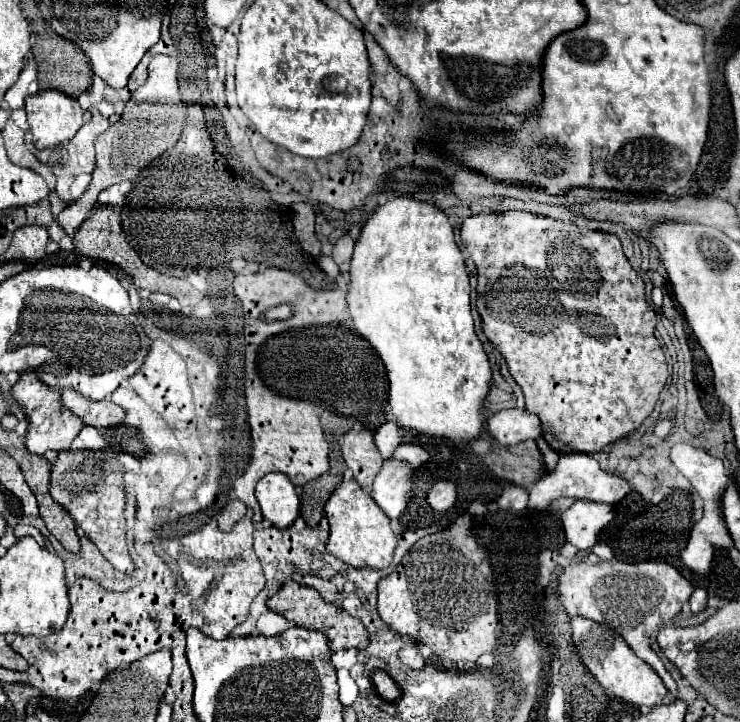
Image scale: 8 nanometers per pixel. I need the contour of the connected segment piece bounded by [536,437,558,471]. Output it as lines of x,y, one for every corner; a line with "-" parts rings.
540,437
536,443
538,443
538,449
542,451
542,461
544,461
544,465
546,465
546,471
552,471
552,469
556,467
556,463
558,463
558,453
552,451
550,445
548,445
542,437

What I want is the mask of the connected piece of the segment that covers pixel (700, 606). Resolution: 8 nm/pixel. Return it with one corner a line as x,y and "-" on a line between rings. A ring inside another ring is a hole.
696,589
696,591
692,593
692,597
690,597
690,609
692,609
694,613
700,613
700,611
706,609
706,601
708,601
706,591
704,591
704,589

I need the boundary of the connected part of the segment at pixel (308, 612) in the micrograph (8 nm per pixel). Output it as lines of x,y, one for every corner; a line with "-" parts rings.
288,579
280,587
280,591
268,599
266,605
268,605
268,609
280,613
282,617
286,617
288,621
292,621
298,627
322,631
328,637
330,651
352,649
352,647
366,649
368,647
368,635
366,635
366,627
362,625
362,621
360,619
354,619
344,609
338,609
338,607
326,603
324,599
320,599
320,595
312,587
302,587
302,585
298,585
298,583
294,583
294,581

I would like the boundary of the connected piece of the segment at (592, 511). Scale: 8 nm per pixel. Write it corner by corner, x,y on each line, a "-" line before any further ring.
578,499
568,511
562,511
558,517
562,521
566,541
580,551
586,551
596,545
600,531
614,519
614,509
606,503

